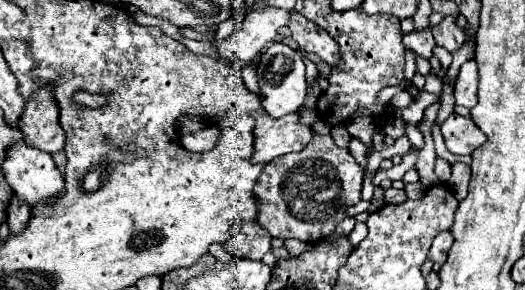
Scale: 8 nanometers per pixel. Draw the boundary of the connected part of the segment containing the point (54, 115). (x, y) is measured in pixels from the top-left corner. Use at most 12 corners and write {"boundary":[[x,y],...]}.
{"boundary":[[52,87],[30,97],[18,129],[28,147],[64,149]]}

